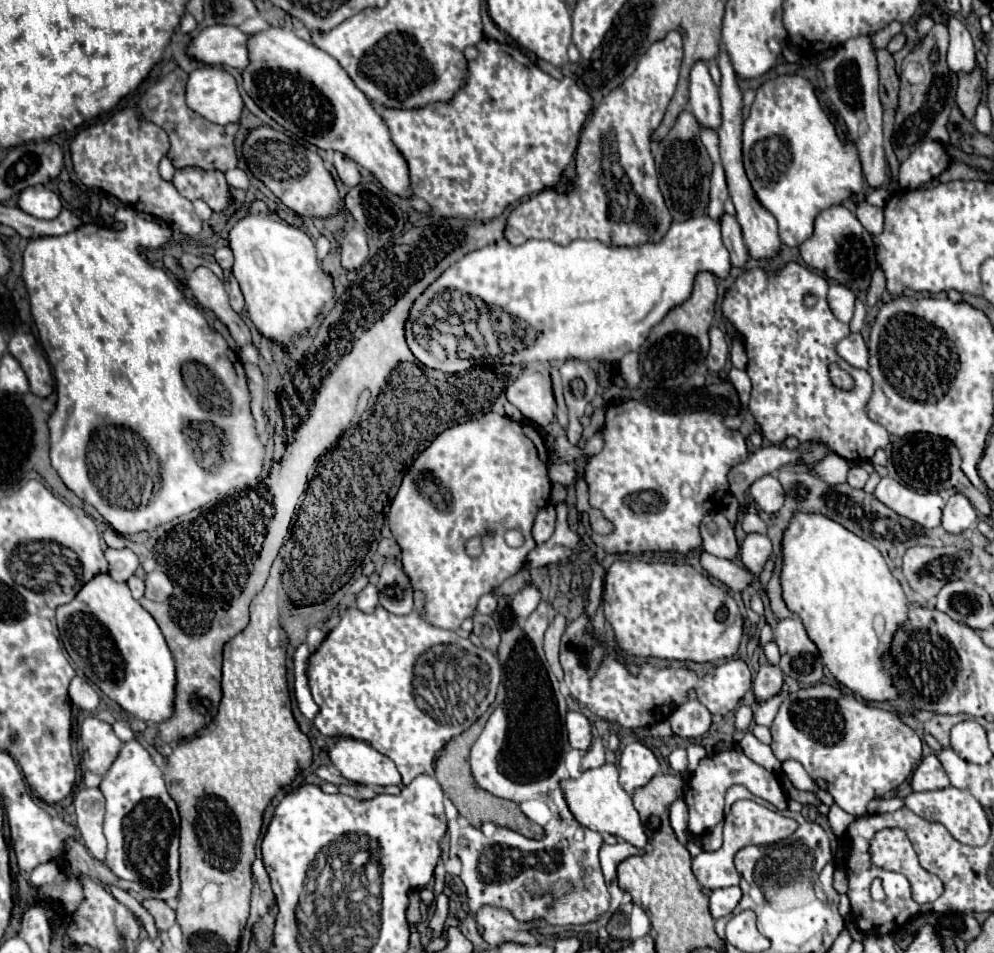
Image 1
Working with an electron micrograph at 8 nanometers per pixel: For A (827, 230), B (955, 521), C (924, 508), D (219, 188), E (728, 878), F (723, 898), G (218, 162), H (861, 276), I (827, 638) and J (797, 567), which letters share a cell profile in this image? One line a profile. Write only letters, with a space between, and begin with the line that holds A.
A H
B
C
D
E
F
G
I J

